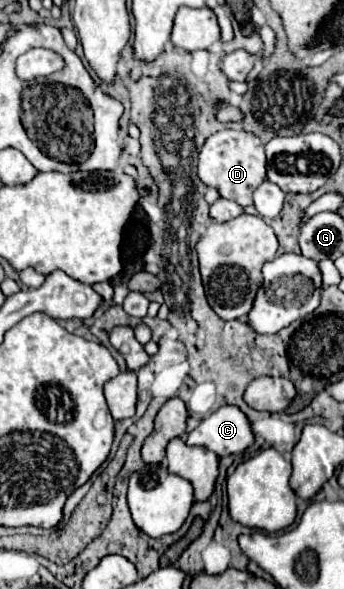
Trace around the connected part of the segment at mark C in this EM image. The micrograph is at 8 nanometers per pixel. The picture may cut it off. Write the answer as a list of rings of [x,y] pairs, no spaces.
[[[220,406],[188,434],[188,446],[204,446],[216,456],[244,452],[254,442],[250,422],[238,406]]]

